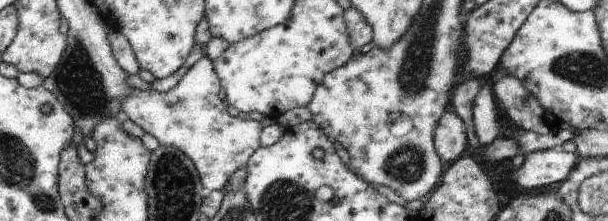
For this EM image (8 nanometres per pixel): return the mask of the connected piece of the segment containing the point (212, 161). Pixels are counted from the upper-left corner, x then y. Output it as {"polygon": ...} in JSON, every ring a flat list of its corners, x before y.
{"polygon":[[206,56,194,63,184,78,170,91,130,91,122,99,121,118,129,119,160,144,172,144,186,155,199,174,202,186,209,192,224,191,234,171,247,166,252,153,260,146,264,123,232,117,220,100,220,79,212,60]]}

